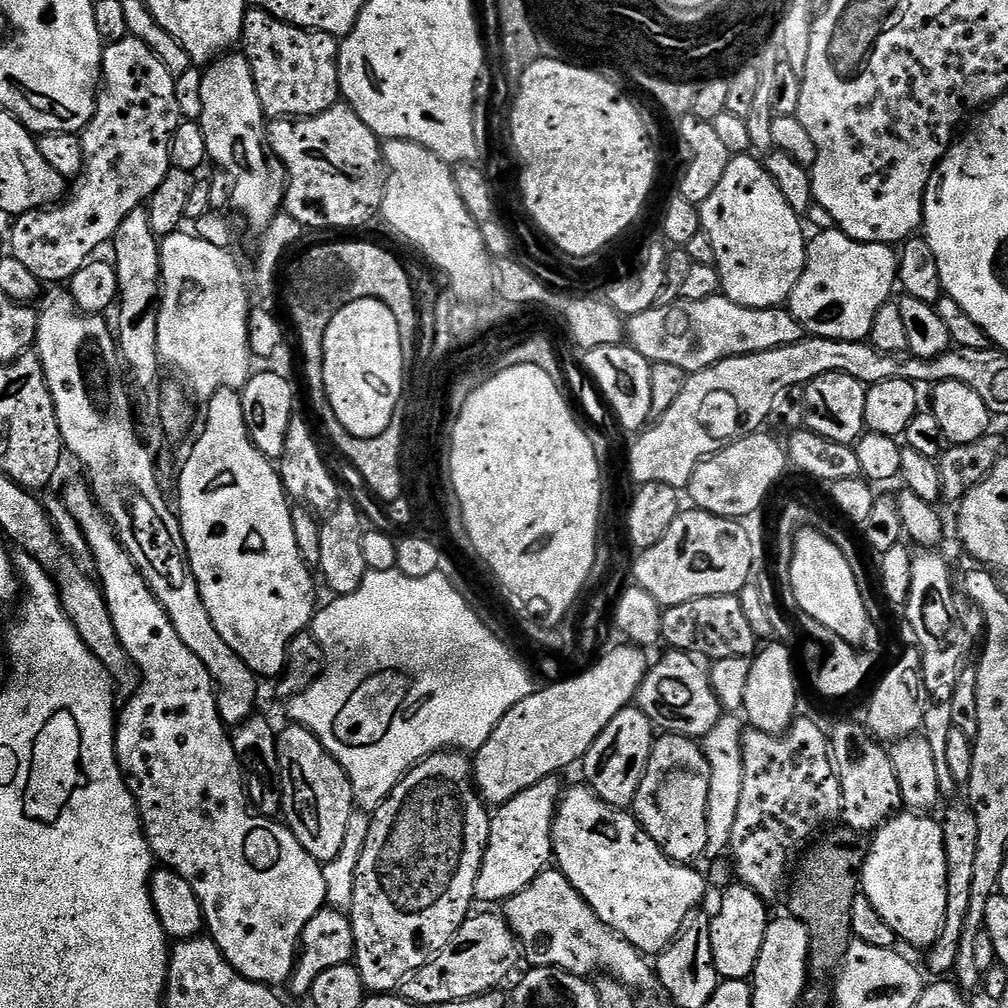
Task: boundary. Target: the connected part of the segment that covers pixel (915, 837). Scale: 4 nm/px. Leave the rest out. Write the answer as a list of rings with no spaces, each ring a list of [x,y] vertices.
[[[901,811],[877,828],[870,840],[862,875],[862,894],[882,914],[901,941],[927,950],[940,937],[948,905],[948,871],[940,820]]]

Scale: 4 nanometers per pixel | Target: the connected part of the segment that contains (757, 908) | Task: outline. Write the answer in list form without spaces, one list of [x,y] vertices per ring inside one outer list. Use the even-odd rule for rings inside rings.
[[[739,882],[733,883],[733,888],[724,892],[720,905],[716,908],[716,917],[710,920],[710,946],[714,954],[716,973],[725,980],[748,980],[756,968],[758,954],[762,954],[762,942],[766,938],[766,930],[770,923],[768,916],[769,905],[758,894],[754,894],[746,885]]]

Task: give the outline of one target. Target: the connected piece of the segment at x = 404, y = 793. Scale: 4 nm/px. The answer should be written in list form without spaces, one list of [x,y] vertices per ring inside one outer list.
[[[445,750],[436,752],[418,763],[400,780],[398,786],[384,799],[383,803],[371,813],[370,832],[367,835],[364,850],[358,859],[356,881],[354,882],[353,904],[350,909],[350,919],[354,930],[356,954],[354,963],[362,978],[365,989],[372,994],[392,994],[399,989],[401,983],[410,974],[417,972],[426,962],[434,959],[440,951],[454,938],[454,934],[464,925],[476,900],[476,879],[482,866],[482,858],[486,854],[486,846],[490,838],[491,815],[489,805],[485,804],[479,789],[475,785],[474,768],[471,759],[460,750]]]

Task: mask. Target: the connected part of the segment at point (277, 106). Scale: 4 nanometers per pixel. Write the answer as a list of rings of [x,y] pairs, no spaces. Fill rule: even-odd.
[[[249,10],[244,14],[242,54],[250,62],[258,102],[268,118],[317,116],[341,99],[340,44],[325,32],[296,28],[268,12]]]

